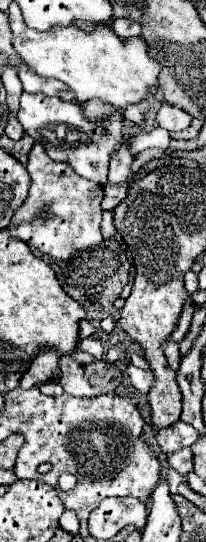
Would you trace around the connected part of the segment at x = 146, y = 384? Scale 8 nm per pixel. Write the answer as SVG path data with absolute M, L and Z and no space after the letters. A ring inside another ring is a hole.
M133 364L127 366L127 376L129 376L129 384L133 388L137 388L139 392L149 392L151 382L153 382L153 372L151 370L139 370Z

